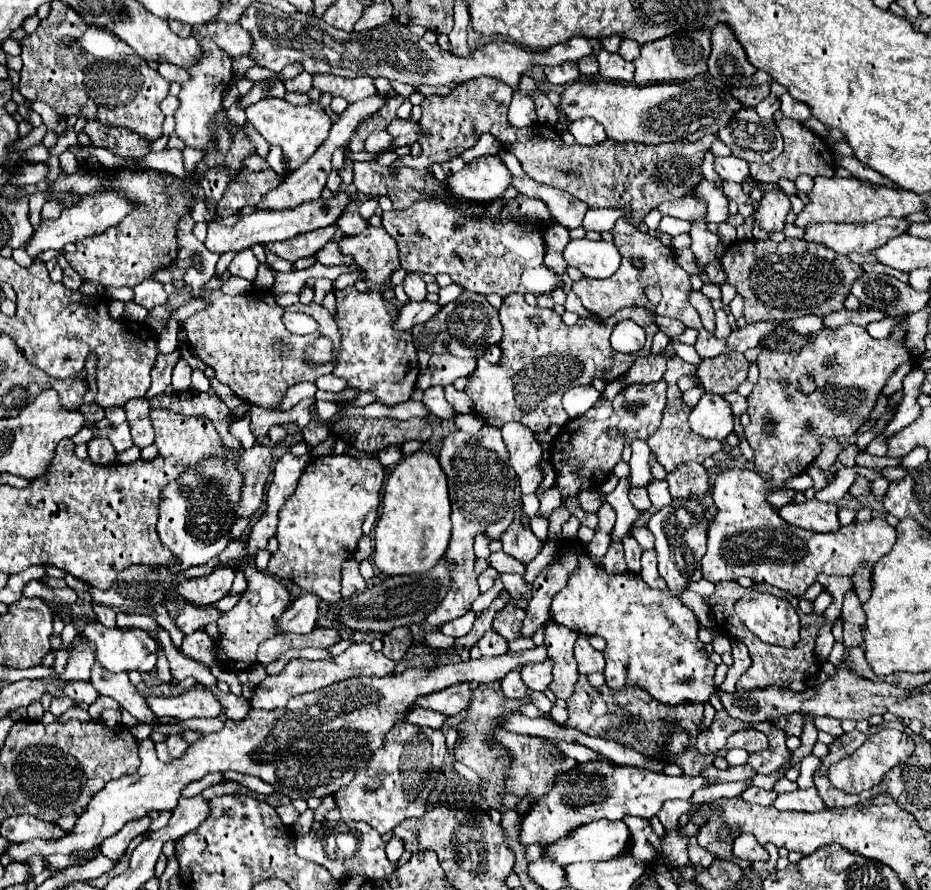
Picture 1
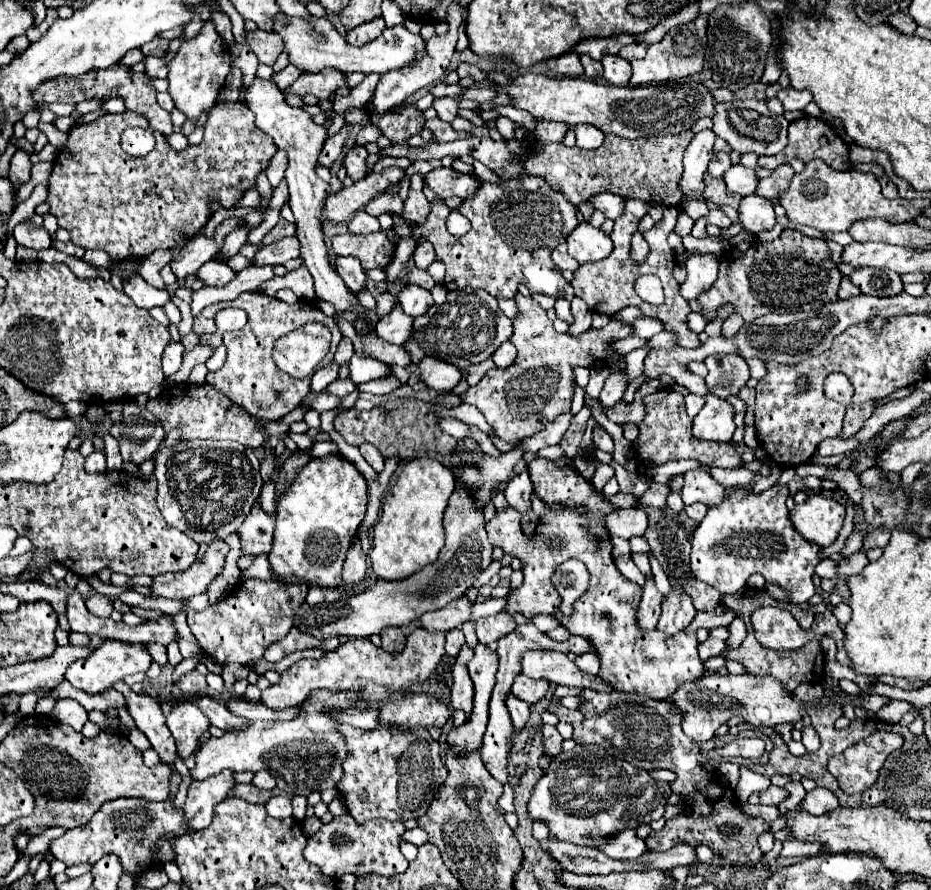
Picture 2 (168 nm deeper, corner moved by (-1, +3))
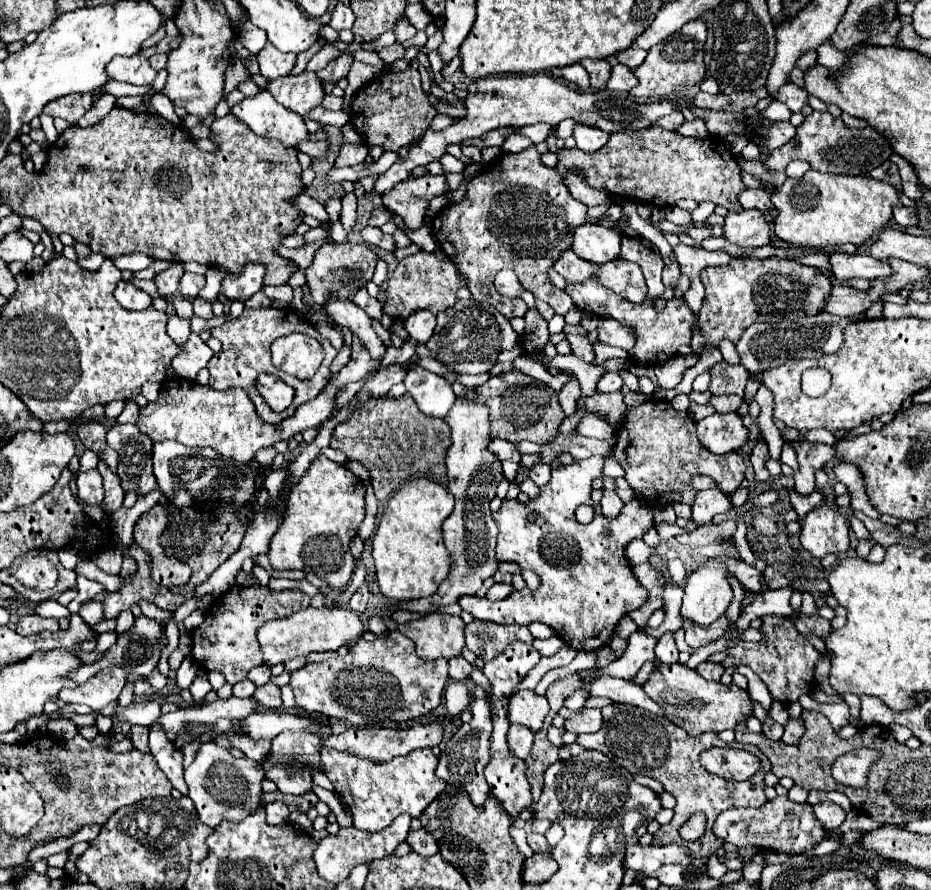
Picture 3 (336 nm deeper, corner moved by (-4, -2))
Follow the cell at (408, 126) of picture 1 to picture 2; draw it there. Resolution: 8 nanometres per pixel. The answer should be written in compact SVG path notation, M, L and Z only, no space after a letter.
M432 118L432 120L426 120L424 122L424 128L432 132L432 136L438 140L438 142L452 142L452 140L458 140L458 138L468 138L470 134L466 132L456 132L448 122L442 122L438 118Z

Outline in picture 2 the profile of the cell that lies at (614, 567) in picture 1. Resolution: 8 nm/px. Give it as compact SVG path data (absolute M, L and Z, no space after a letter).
M612 536L610 538L612 542L612 556L618 558L618 556L624 556L624 554L630 554L630 542L626 538L620 538L620 536Z

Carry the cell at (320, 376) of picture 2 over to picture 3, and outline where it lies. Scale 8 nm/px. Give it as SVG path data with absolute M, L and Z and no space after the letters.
M343 345L343 347L339 349L339 353L337 353L337 357L335 357L333 365L331 365L331 373L333 373L333 375L337 375L337 373L339 373L339 369L341 369L341 367L345 367L349 361L351 361L351 347L349 347L349 345Z

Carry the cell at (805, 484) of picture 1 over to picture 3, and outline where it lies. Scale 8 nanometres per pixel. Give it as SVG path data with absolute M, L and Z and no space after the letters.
M719 561L693 571L685 583L681 617L697 627L707 627L719 619L733 597L727 573L725 563Z

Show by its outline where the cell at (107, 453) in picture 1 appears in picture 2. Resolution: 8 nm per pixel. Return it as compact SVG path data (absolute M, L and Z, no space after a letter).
M94 450L86 458L86 468L88 468L88 472L106 472L106 452Z

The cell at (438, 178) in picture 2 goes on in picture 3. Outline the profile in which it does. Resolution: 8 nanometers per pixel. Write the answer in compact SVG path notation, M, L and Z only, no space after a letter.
M419 175L409 177L407 181L401 181L395 185L395 189L389 189L381 195L381 201L387 209L395 211L403 217L407 223L407 229L419 229L425 217L425 211L429 207L429 201L437 195L445 195L447 183L445 175Z

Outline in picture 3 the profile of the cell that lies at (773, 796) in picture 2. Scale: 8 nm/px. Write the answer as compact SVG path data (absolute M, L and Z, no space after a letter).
M775 797L757 809L727 809L715 819L713 833L723 841L733 843L735 847L755 847L761 851L789 855L805 853L827 837L827 831L823 825L819 825L813 807L809 803L793 803L787 797Z

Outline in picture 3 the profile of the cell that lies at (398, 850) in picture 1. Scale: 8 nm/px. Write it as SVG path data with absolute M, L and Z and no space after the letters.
M425 829L411 831L411 833L407 835L407 843L409 843L409 847L411 847L415 853L419 853L419 855L431 857L431 855L439 853L439 843L437 843L435 837L431 837L431 833L427 833Z

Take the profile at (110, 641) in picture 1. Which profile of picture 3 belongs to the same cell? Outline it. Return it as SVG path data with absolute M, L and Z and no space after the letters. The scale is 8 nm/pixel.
M111 665L83 683L79 689L63 689L59 693L59 699L65 703L83 703L91 709L103 709L119 697L121 689L125 687L125 675L127 671L123 667Z

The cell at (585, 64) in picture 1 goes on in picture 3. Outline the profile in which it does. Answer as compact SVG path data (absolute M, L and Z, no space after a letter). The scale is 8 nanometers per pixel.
M583 59L581 65L587 69L591 77L591 89L599 91L605 89L609 75L611 75L611 61L595 61L595 59Z

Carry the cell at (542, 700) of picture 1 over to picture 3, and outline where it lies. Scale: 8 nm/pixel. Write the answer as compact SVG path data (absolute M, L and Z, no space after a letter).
M585 708L565 721L565 729L575 734L595 733L601 729L601 725L601 709L598 708Z

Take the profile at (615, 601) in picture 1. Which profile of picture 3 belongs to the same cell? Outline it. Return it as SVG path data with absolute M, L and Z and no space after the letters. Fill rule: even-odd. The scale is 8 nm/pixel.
M591 455L585 461L577 461L565 467L557 467L551 473L551 481L541 489L539 497L522 504L517 499L504 499L499 511L492 513L499 533L497 535L497 559L501 561L515 561L523 569L531 569L541 577L541 585L535 591L524 593L513 591L507 599L501 601L489 601L479 597L461 597L459 605L463 611L471 613L475 619L481 621L493 621L501 625L529 625L531 621L547 623L555 629L555 633L571 647L579 651L597 651L599 647L605 647L615 633L615 627L623 615L629 611L639 609L647 601L647 589L637 581L637 577L631 571L631 563L625 555L625 549L629 541L641 539L647 529L653 527L653 511L649 505L645 505L641 499L633 499L633 503L627 503L621 509L621 515L617 519L605 519L601 515L601 507L591 501L591 481L595 477L601 477L603 473L603 455ZM579 505L591 505L595 511L595 517L589 525L583 525L575 519L575 509ZM537 511L539 517L535 523L527 523L527 515Z

